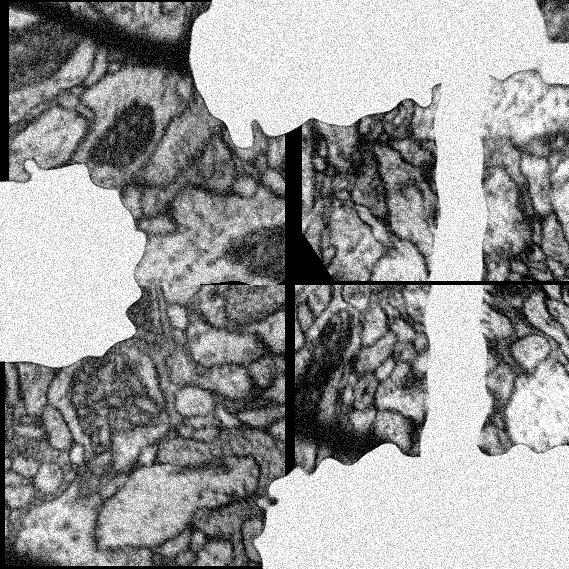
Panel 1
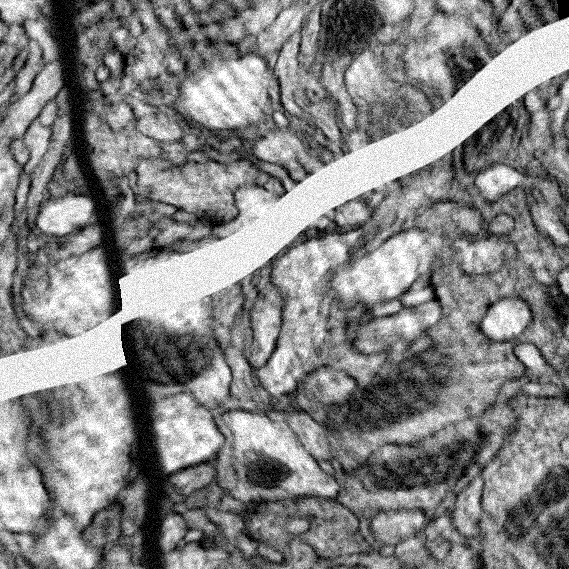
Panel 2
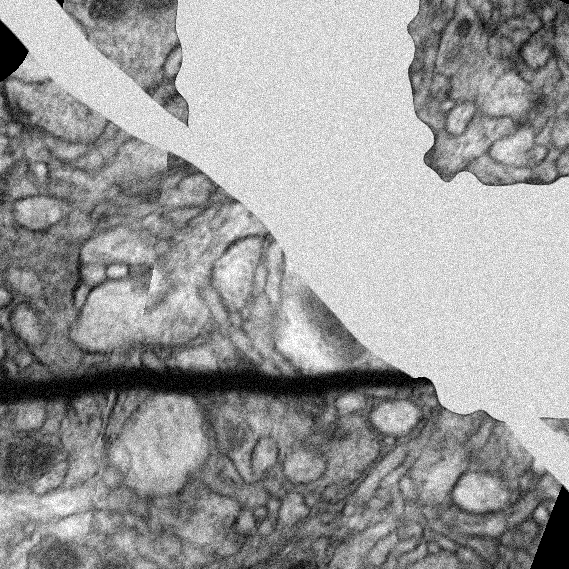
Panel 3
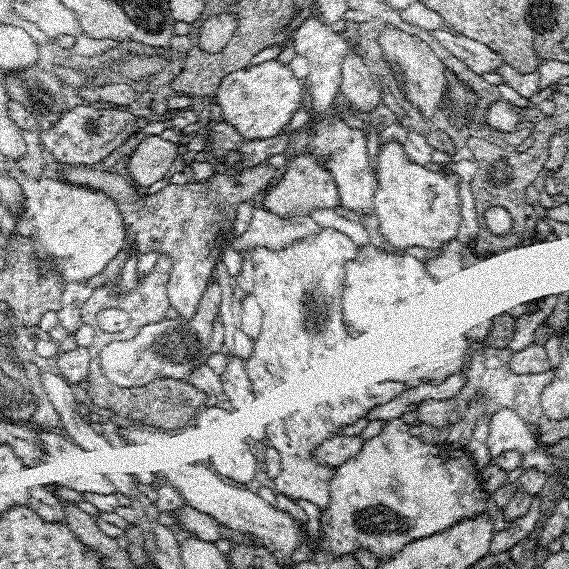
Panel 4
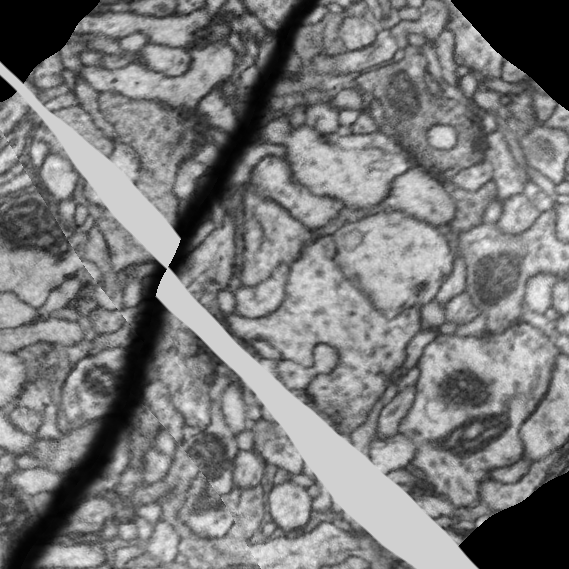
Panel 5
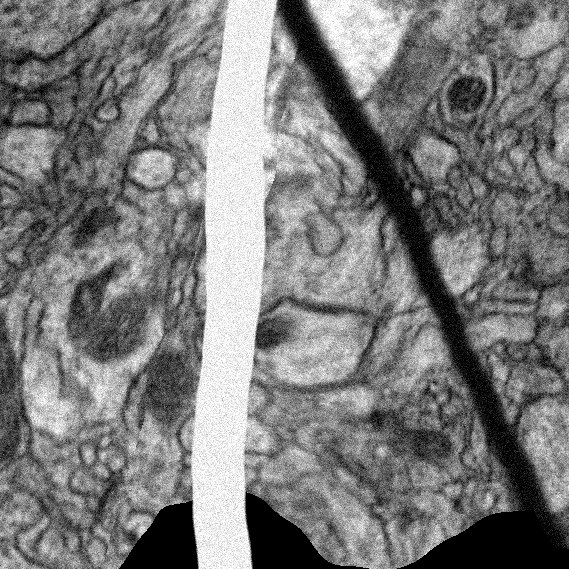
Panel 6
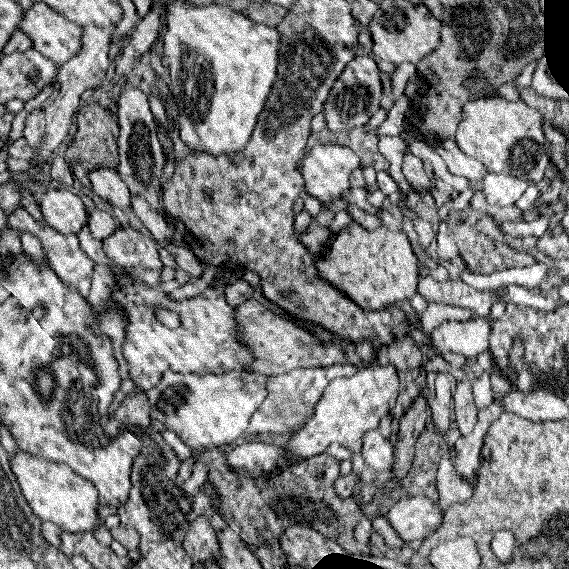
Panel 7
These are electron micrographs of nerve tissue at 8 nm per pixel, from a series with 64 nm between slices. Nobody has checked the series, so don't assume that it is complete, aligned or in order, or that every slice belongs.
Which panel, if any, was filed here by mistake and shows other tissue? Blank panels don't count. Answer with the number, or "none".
none

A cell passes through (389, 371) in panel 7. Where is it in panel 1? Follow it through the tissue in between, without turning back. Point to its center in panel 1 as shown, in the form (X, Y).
(132, 113)

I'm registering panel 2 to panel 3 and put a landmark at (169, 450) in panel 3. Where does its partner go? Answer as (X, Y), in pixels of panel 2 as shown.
(210, 88)

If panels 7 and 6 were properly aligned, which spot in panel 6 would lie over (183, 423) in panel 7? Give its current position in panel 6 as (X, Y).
(278, 357)

